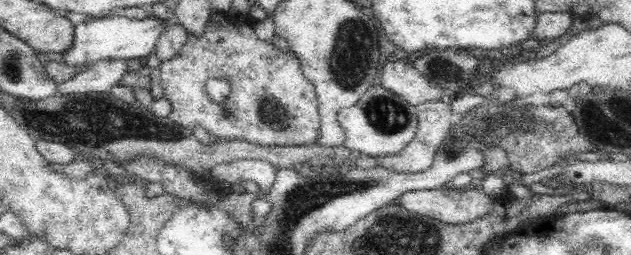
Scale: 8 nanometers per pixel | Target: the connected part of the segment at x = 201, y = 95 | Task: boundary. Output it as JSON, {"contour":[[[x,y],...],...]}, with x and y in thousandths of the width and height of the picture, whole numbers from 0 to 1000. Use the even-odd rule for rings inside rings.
{"contour":[[[396,67],[393,71],[396,86],[380,86],[380,94],[368,94],[368,86],[361,86],[361,78],[352,78],[347,90],[338,86],[331,78],[328,90],[325,125],[320,137],[307,137],[301,133],[296,149],[295,173],[287,192],[287,204],[279,220],[274,220],[266,239],[260,239],[254,259],[252,275],[255,278],[255,329],[258,341],[258,384],[268,392],[271,412],[271,439],[265,455],[269,475],[292,498],[295,506],[301,506],[304,525],[306,510],[312,494],[320,494],[325,502],[333,525],[336,541],[342,541],[345,549],[374,549],[376,557],[393,557],[401,573],[422,573],[423,580],[434,573],[453,573],[453,576],[479,576],[482,569],[499,569],[501,549],[506,541],[507,498],[509,498],[509,455],[506,451],[506,388],[502,380],[501,345],[498,329],[491,322],[491,314],[485,310],[485,298],[479,286],[477,263],[474,259],[474,243],[461,200],[444,200],[429,173],[409,153],[406,125],[403,122],[403,78]],[[330,314],[355,314],[363,325],[365,337],[365,369],[361,369],[361,384],[355,392],[355,400],[339,400],[326,365],[323,345],[326,345],[326,322]]]}

